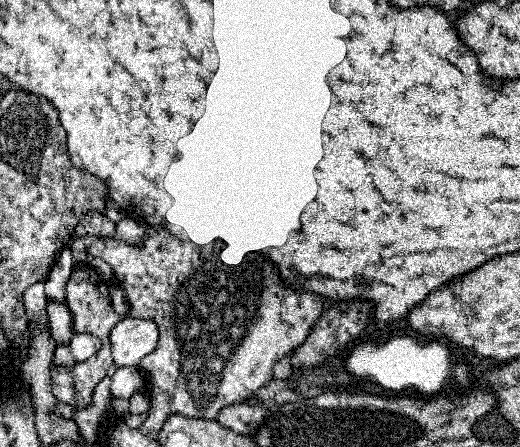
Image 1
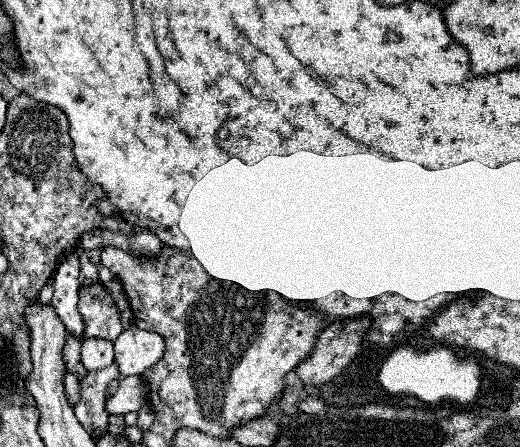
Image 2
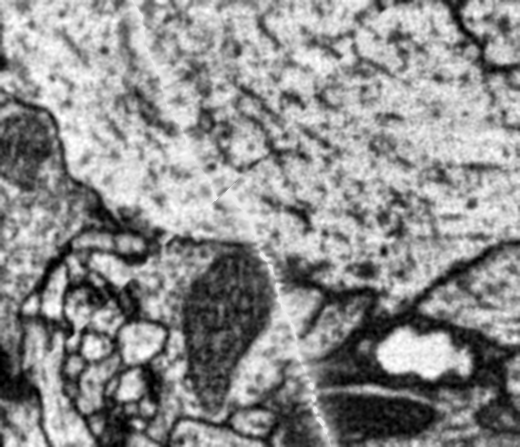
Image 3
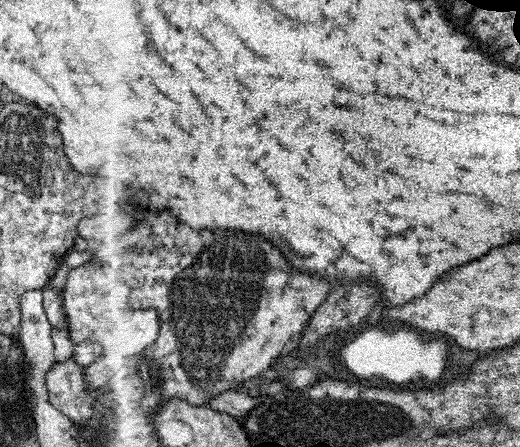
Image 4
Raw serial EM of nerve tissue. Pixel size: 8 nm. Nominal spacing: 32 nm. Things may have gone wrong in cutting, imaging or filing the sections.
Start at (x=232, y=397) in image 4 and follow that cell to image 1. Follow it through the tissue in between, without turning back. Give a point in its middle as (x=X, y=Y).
(x=244, y=418)

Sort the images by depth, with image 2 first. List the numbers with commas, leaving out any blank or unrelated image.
2, 3, 1, 4

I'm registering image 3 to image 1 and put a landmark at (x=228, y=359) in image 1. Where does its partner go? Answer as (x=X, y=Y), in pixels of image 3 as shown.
(x=237, y=360)

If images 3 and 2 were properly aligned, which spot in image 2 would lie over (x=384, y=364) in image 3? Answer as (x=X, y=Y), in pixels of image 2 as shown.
(x=387, y=384)

